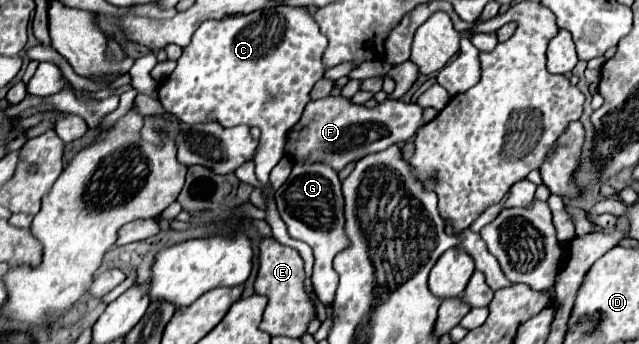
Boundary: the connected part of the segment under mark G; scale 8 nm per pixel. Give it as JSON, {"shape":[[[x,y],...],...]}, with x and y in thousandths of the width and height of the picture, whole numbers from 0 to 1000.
{"shape":[[[460,477],[457,506],[444,529],[438,552],[429,564],[435,616],[451,657],[451,680],[463,698],[479,703],[491,727],[491,797],[488,831],[507,890],[520,884],[529,797],[520,779],[523,744],[545,715],[545,692],[538,692],[538,576],[532,552],[529,506],[507,477]]]}

